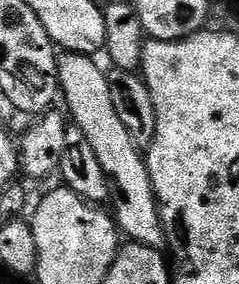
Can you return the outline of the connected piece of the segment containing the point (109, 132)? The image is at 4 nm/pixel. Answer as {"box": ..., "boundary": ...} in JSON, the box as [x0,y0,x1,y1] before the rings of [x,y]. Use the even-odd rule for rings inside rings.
{"box":[58,53,165,248],"boundary":[[[61,53],[58,58],[60,67],[60,94],[62,102],[68,105],[67,113],[71,121],[83,132],[84,139],[94,148],[98,164],[106,172],[118,197],[115,199],[114,217],[120,233],[125,239],[141,242],[157,248],[165,245],[164,225],[160,219],[160,205],[156,202],[156,193],[150,180],[150,172],[141,147],[130,136],[126,124],[114,109],[110,100],[108,75],[92,63],[86,54]],[[72,113],[72,114],[71,114]],[[120,194],[120,199],[119,198]]]}

